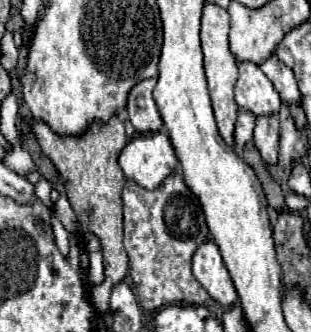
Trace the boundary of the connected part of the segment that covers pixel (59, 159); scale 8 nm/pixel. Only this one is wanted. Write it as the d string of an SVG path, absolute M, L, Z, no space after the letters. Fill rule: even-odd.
M113 116L107 124L93 122L87 128L87 132L81 136L59 136L45 122L39 120L33 120L31 128L35 130L43 154L55 164L65 184L67 198L83 230L91 230L101 240L103 260L105 260L105 280L103 284L91 290L91 304L99 312L107 312L111 288L123 282L123 278L127 276L127 252L123 248L123 204L121 204L121 190L126 178L117 164L117 156L121 148L127 144L125 126L119 116Z

